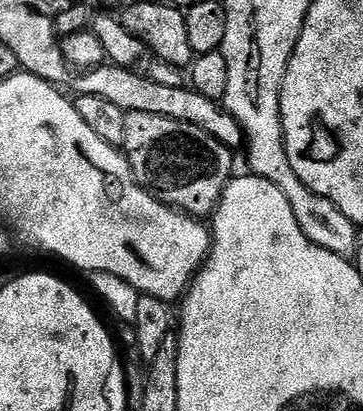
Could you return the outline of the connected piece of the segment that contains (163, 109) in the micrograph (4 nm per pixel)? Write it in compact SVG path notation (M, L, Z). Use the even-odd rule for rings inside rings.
M100 65L86 73L76 75L79 76L71 83L76 96L101 97L104 101L113 101L113 105L117 105L117 109L132 115L165 117L178 123L193 125L197 129L209 133L209 137L213 137L213 141L221 141L221 145L232 149L244 146L245 140L241 125L228 113L226 106L209 97L201 97L201 93L191 90L190 86L184 85L174 88L168 85L159 85L138 70L114 65Z

